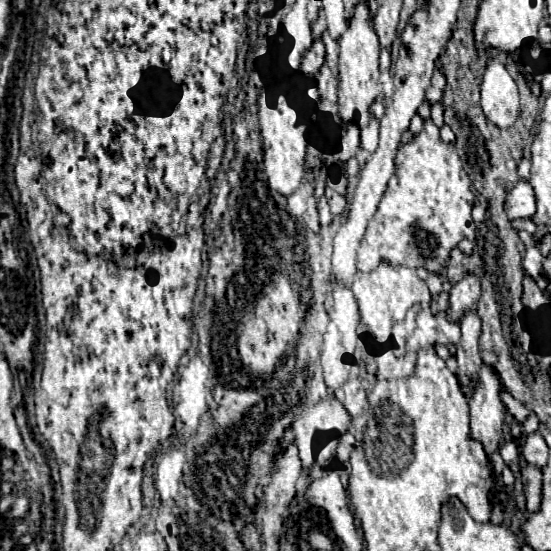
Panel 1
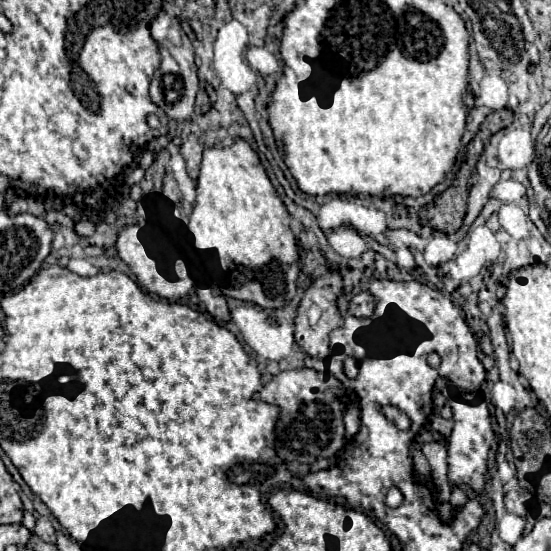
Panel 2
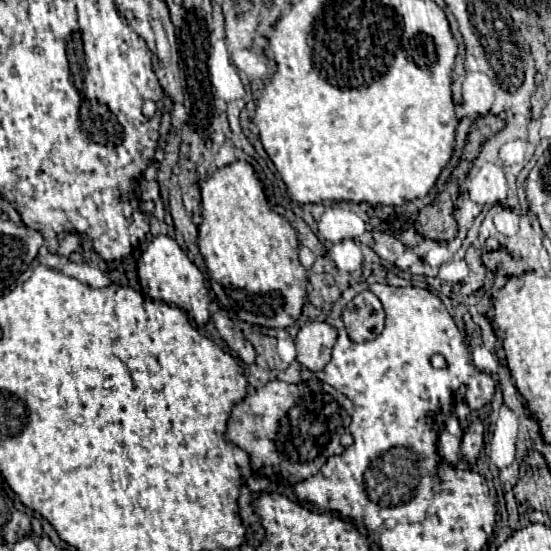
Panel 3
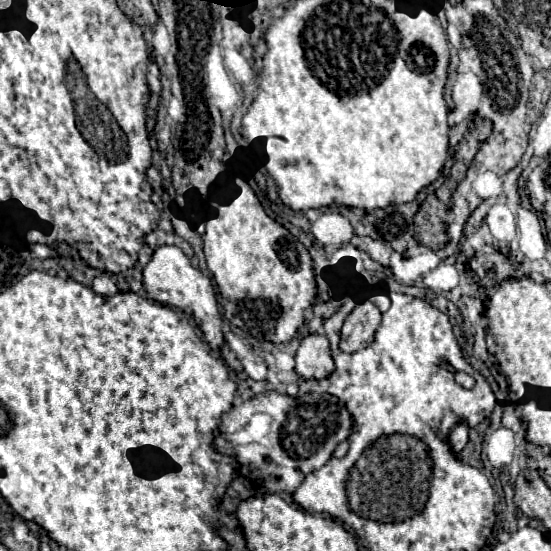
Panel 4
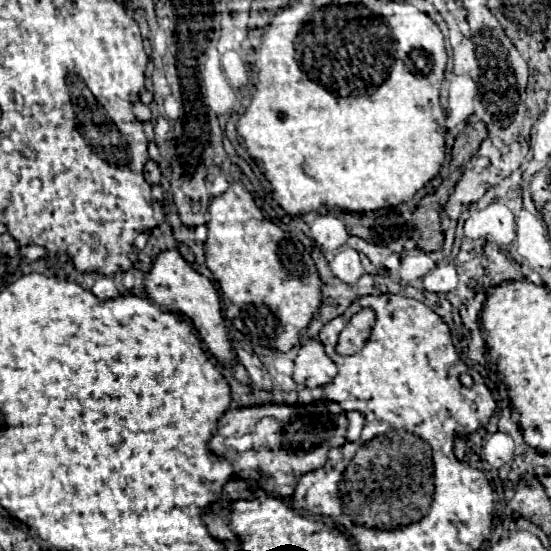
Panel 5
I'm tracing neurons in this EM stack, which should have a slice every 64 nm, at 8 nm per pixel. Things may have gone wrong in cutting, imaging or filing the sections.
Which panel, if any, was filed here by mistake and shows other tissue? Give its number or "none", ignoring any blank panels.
1

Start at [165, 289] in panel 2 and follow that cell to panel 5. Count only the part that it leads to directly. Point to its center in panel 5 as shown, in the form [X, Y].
[172, 284]

